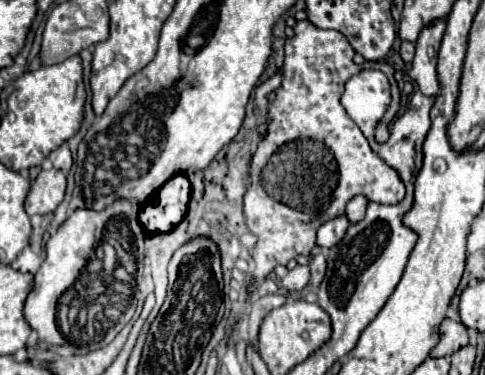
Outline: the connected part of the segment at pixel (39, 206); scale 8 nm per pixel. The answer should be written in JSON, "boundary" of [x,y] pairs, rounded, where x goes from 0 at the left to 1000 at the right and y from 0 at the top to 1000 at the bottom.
{"boundary":[[[85,453],[52,533],[52,565],[68,571],[105,571],[126,544],[138,501],[138,475],[126,453]]]}

